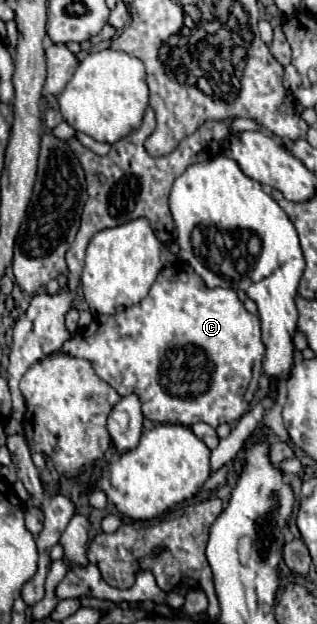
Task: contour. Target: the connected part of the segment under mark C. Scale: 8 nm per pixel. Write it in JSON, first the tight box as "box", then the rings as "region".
{"box":[55,261,265,427],"region":[[[177,261],[159,273],[141,303],[125,309],[125,331],[121,331],[121,335],[117,335],[117,319],[109,319],[109,315],[97,315],[77,339],[73,335],[55,355],[87,359],[95,373],[121,397],[135,393],[141,399],[143,415],[153,423],[179,423],[187,427],[199,421],[211,427],[233,423],[247,411],[253,393],[257,391],[257,379],[261,375],[261,363],[265,355],[265,345],[261,343],[261,321],[259,315],[251,315],[243,307],[233,289],[209,289],[201,285],[205,285],[203,279],[187,263]]]}

